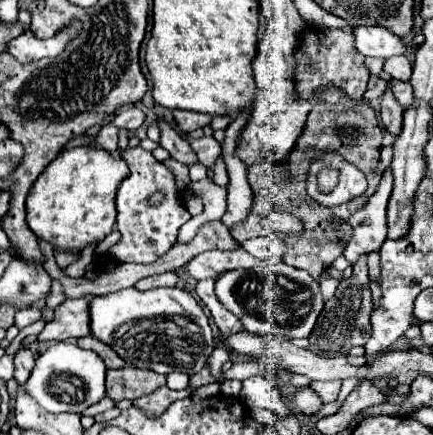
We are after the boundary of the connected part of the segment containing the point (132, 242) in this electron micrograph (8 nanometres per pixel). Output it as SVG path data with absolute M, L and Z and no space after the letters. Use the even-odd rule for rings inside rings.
M136 146L136 148L124 148L122 158L130 166L130 176L122 180L116 194L116 228L120 232L120 240L108 248L106 258L112 262L154 262L158 256L162 256L178 238L180 226L190 220L186 206L180 204L180 192L176 190L176 178L174 174L158 162L152 152ZM154 192L162 192L162 202L158 206L148 204L148 198Z

